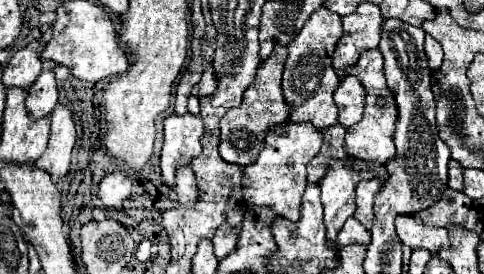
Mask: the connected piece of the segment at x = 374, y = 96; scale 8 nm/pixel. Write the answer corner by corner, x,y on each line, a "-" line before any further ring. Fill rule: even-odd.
378,48
368,50
360,56
360,60
348,68
348,74
354,74
366,88
366,106
364,106
364,118
346,130
346,142
344,150
346,154
358,158
358,160
374,160
378,164
386,164
396,156
396,146
392,142
392,130
396,130
396,100
392,98
392,92
386,86
384,68
382,68
382,54

